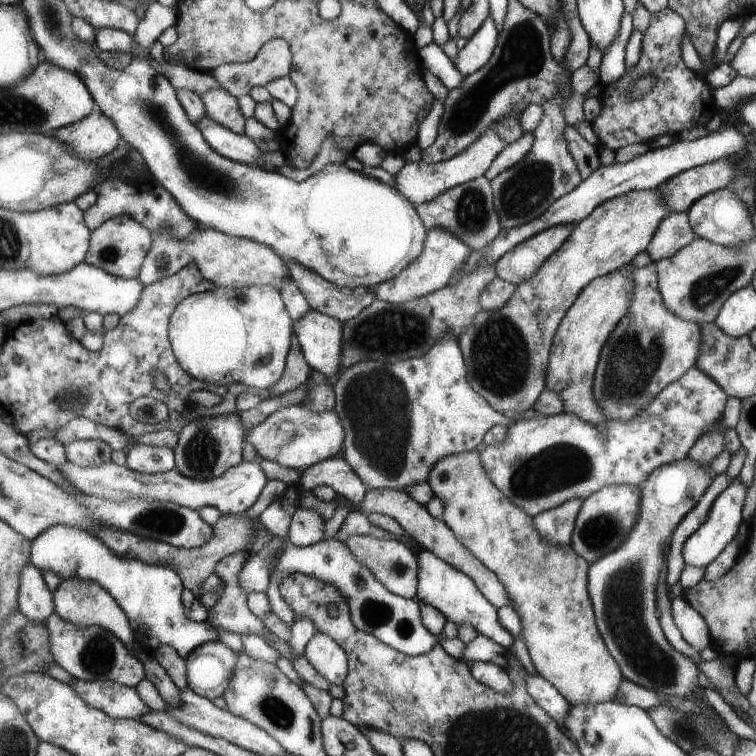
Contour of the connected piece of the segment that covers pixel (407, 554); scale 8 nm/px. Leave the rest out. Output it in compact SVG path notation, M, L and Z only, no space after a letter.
M350 535L345 543L355 559L368 567L379 583L395 595L414 599L417 593L418 567L417 556L413 550L396 539L379 539L370 535Z

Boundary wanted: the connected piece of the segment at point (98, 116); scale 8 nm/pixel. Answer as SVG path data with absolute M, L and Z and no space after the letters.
M98 108L81 121L50 132L50 136L68 143L82 159L94 161L123 144L116 123Z

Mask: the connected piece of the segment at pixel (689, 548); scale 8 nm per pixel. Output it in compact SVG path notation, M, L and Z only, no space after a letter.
M738 476L732 481L732 484L726 487L726 490L717 496L702 526L697 528L696 532L683 544L682 554L686 565L705 568L705 566L712 564L720 556L722 550L729 545L729 542L737 536L738 529L744 522L741 510L744 506L747 488Z

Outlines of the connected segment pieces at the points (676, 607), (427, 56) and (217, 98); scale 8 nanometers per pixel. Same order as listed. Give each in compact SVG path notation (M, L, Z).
M682 596L671 600L674 622L688 644L699 653L711 644L711 636L705 618Z
M432 41L427 46L420 49L421 66L424 70L429 70L435 74L447 89L460 86L464 78L462 73L453 65L451 58Z
M226 89L209 90L201 96L207 115L236 134L245 132L245 115L242 114L238 99Z

